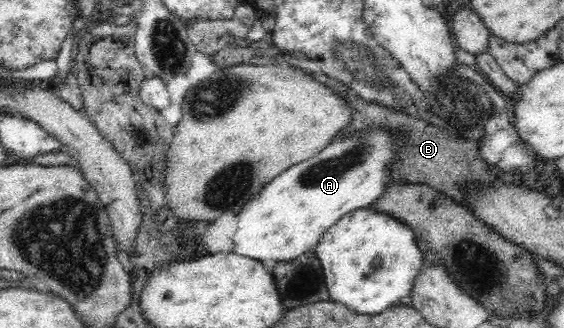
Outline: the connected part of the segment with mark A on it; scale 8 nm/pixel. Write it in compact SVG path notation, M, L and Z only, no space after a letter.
M367 128L347 138L334 138L315 156L287 168L271 180L236 215L234 251L256 261L291 262L314 250L323 233L344 214L368 207L392 180L392 158L400 140L390 130Z

